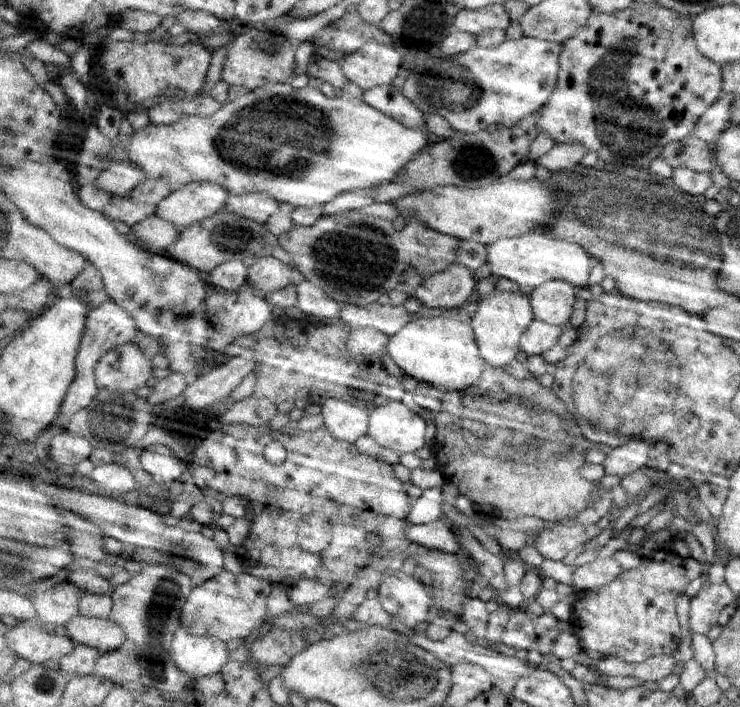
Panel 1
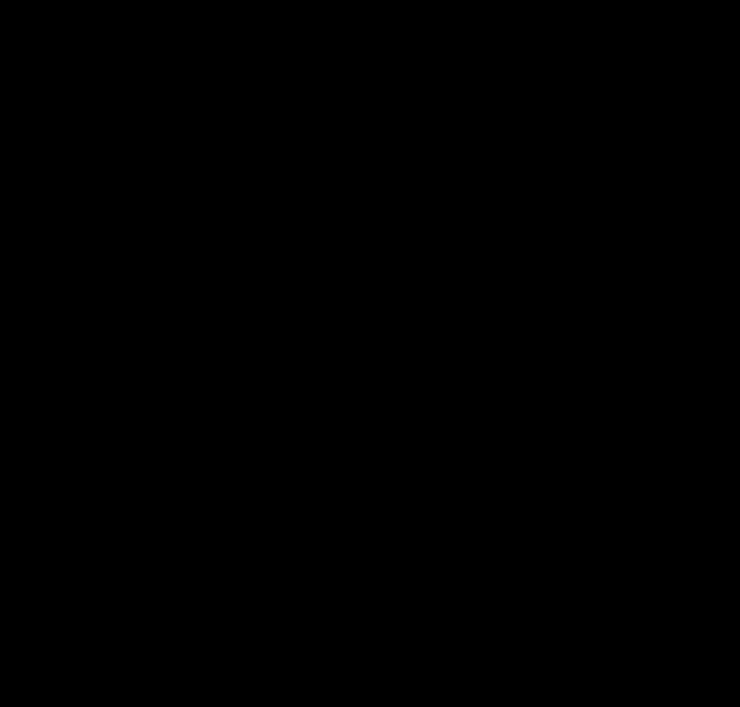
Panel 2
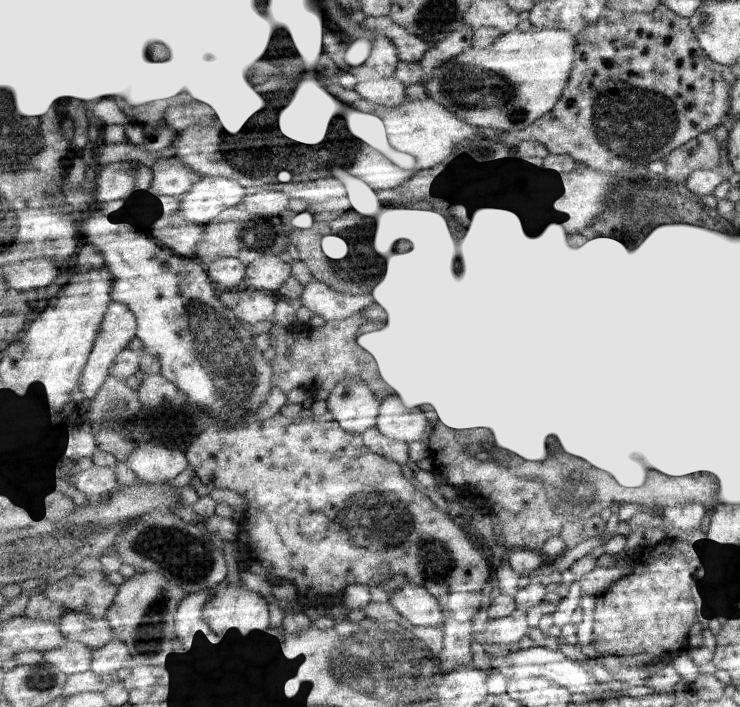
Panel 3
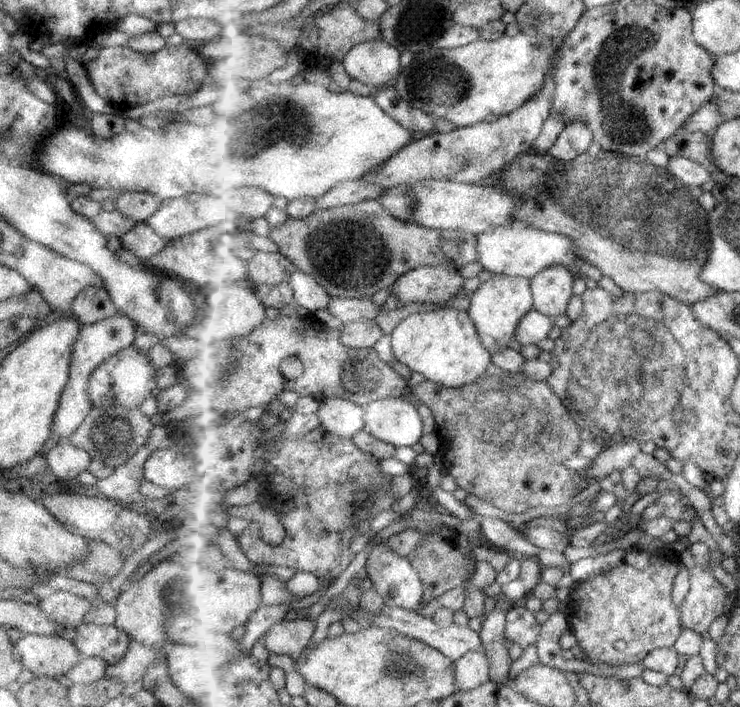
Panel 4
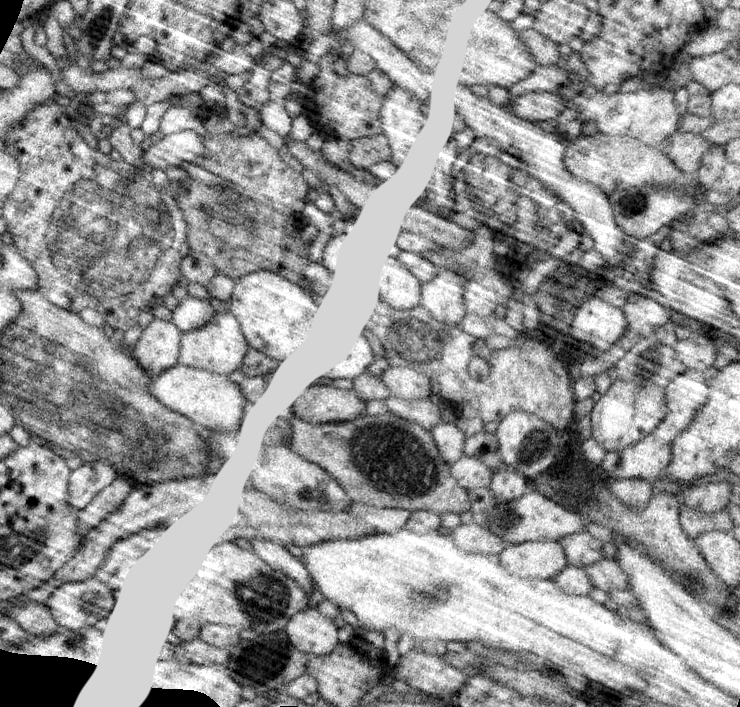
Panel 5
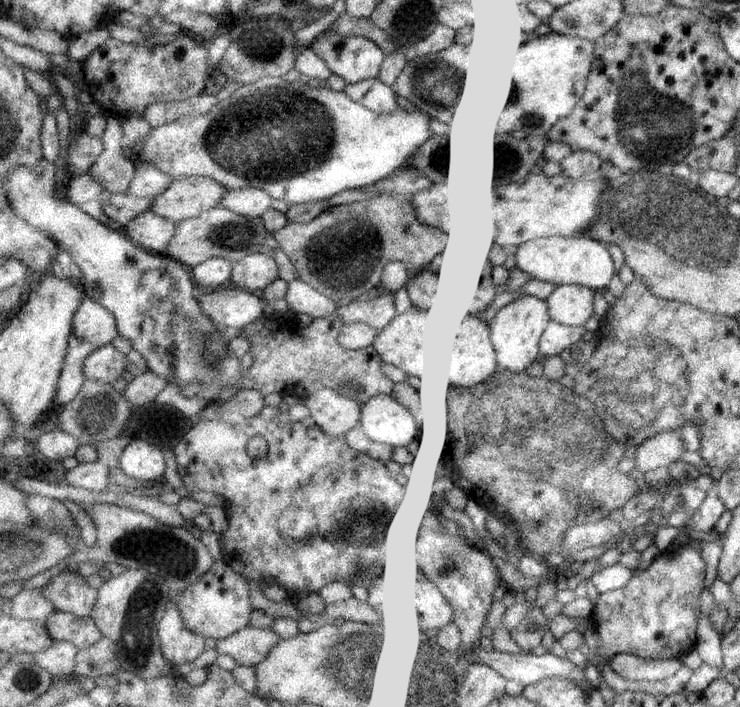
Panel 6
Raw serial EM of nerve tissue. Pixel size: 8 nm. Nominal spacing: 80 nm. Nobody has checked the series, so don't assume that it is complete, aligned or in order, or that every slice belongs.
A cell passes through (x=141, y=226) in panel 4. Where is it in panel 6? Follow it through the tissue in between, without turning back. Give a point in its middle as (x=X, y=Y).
(x=149, y=231)

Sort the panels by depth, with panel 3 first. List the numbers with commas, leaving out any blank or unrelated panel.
3, 6, 1, 4, 5

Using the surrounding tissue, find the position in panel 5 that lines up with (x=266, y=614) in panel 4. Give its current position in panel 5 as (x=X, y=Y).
(x=561, y=135)

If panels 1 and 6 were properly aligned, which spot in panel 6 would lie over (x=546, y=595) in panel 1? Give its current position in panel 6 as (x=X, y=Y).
(x=560, y=597)

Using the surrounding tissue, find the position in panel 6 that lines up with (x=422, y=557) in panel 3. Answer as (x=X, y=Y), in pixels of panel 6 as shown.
(x=435, y=558)

